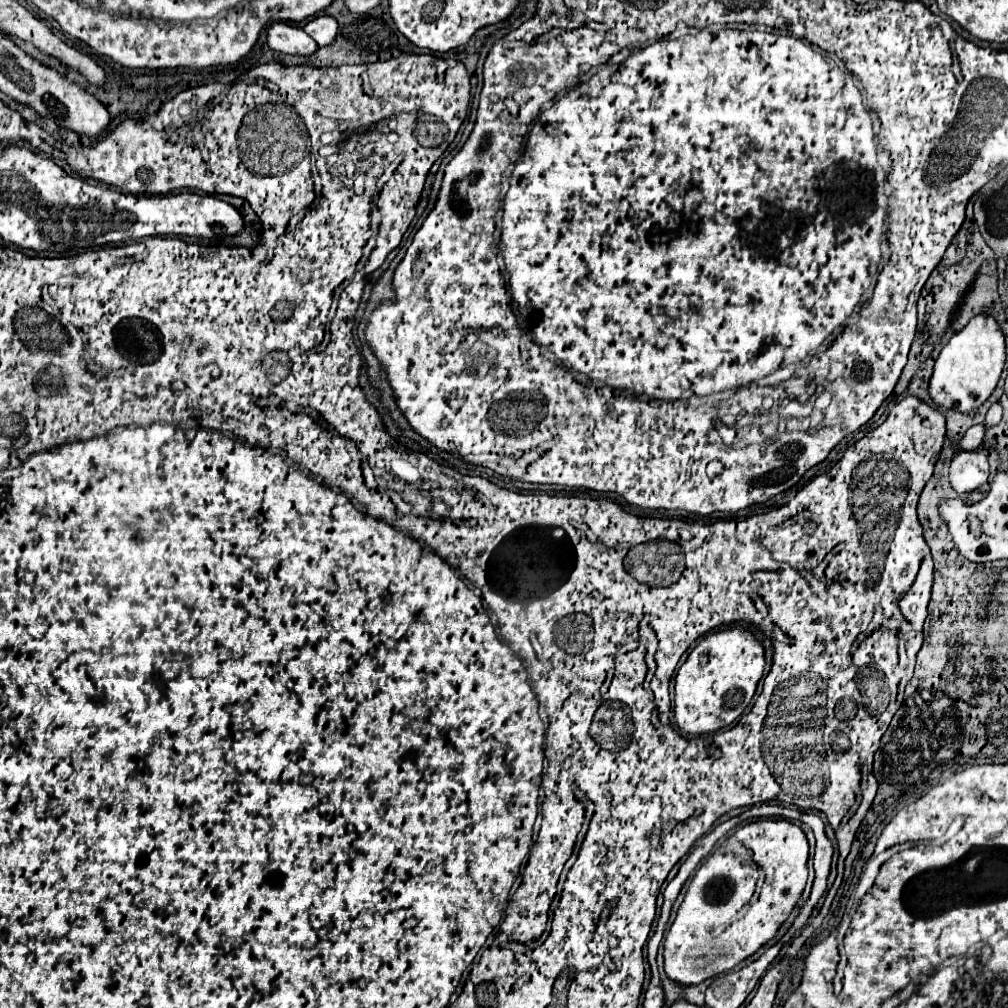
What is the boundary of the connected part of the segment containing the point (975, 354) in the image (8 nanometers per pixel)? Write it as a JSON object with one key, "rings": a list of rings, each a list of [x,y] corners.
{"rings":[[[986,314],[974,316],[964,330],[956,332],[950,338],[950,342],[942,348],[936,360],[928,386],[932,402],[936,406],[944,406],[956,412],[970,412],[980,408],[990,398],[1000,380],[1006,362],[1004,348],[1004,334],[996,320]]]}

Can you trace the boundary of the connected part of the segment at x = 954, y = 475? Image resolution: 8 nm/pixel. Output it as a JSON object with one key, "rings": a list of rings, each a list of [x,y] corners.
{"rings":[[[982,450],[958,452],[950,464],[950,484],[952,488],[974,492],[988,482],[988,458]]]}

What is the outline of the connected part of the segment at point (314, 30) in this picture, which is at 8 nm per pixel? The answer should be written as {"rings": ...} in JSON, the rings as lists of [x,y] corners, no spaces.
{"rings":[[[318,16],[314,20],[310,20],[304,30],[316,40],[318,46],[328,46],[332,44],[332,40],[336,38],[338,32],[338,22],[332,16]]]}

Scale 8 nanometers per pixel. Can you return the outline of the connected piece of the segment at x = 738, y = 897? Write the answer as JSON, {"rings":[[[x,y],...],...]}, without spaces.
{"rings":[[[774,818],[738,828],[710,854],[690,882],[664,940],[666,974],[680,984],[698,984],[756,954],[776,936],[802,898],[808,880],[806,862],[808,840],[798,824]]]}

